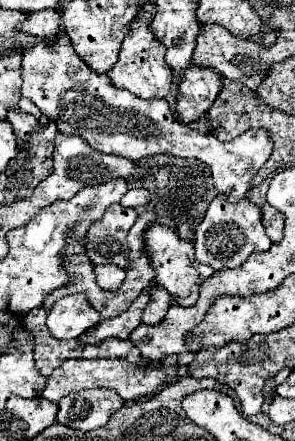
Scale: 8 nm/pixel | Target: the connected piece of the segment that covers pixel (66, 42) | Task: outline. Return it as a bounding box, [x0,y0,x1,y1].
[21,34,273,202]

